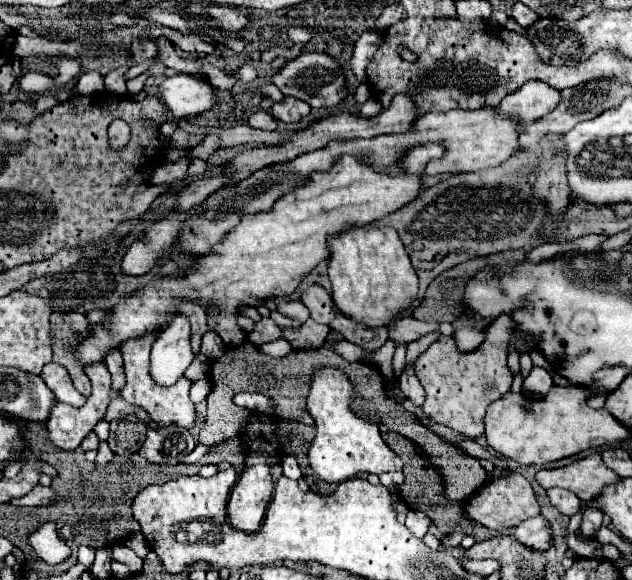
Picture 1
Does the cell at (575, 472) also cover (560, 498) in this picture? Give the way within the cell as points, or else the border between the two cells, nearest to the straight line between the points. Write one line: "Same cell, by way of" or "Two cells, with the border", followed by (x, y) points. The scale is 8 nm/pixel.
Two cells, with the border (546, 490), (553, 489), (554, 487), (567, 489), (568, 491), (575, 493), (578, 496), (578, 499), (580, 499), (580, 501), (583, 501), (584, 505)

